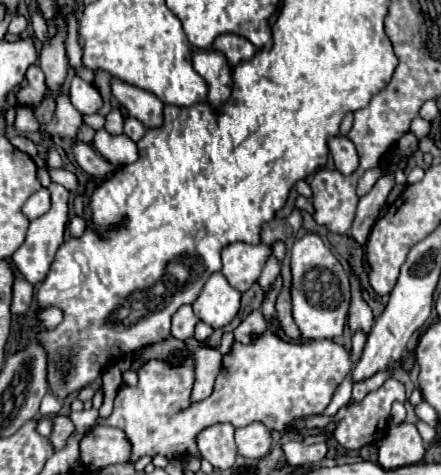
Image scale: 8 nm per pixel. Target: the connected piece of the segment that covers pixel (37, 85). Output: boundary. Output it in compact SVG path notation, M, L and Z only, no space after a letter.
M32 64L26 72L26 86L20 88L20 92L16 94L18 104L28 104L34 106L40 100L44 100L46 96L46 84L44 84L44 72L40 70L40 66Z

